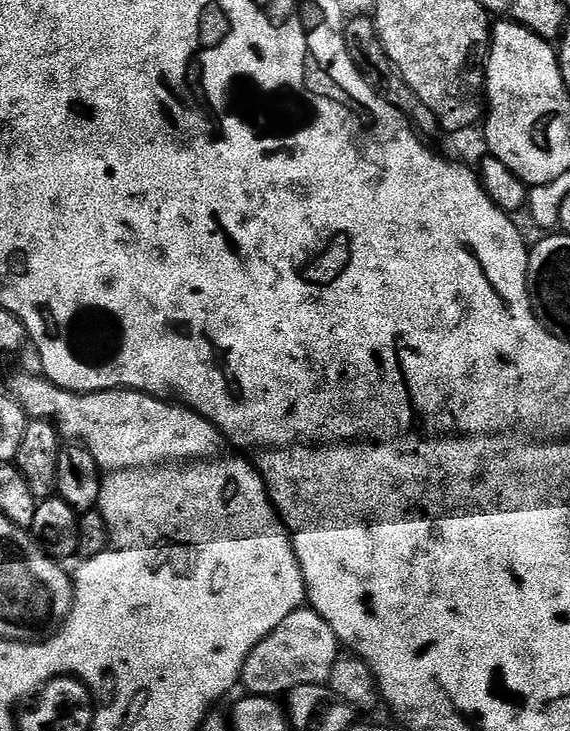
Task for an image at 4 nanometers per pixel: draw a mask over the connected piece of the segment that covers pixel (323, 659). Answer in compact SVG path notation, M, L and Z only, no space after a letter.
M305 606L286 618L246 658L240 675L245 693L253 696L283 697L298 686L327 684L334 662L342 655L339 638L311 607Z

